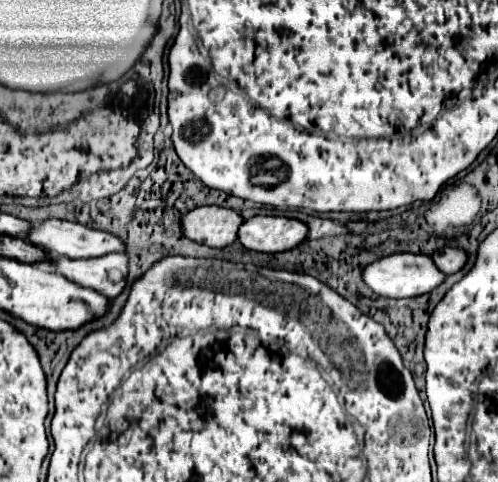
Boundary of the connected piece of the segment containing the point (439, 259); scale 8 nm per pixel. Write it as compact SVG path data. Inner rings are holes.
M444 247L444 249L438 249L434 255L432 255L436 267L446 273L446 275L452 275L452 273L458 273L466 261L468 261L468 253L464 249L452 249L452 247Z

